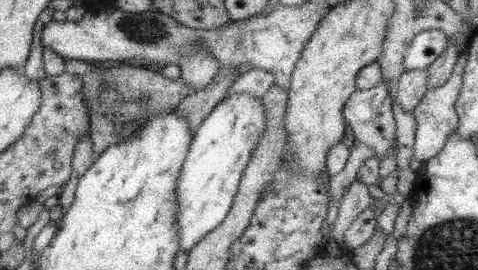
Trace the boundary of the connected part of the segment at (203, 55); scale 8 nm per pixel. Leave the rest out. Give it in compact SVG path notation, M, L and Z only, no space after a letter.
M199 48L190 56L181 58L178 66L180 67L179 78L193 91L209 83L220 67L220 63L207 48Z

